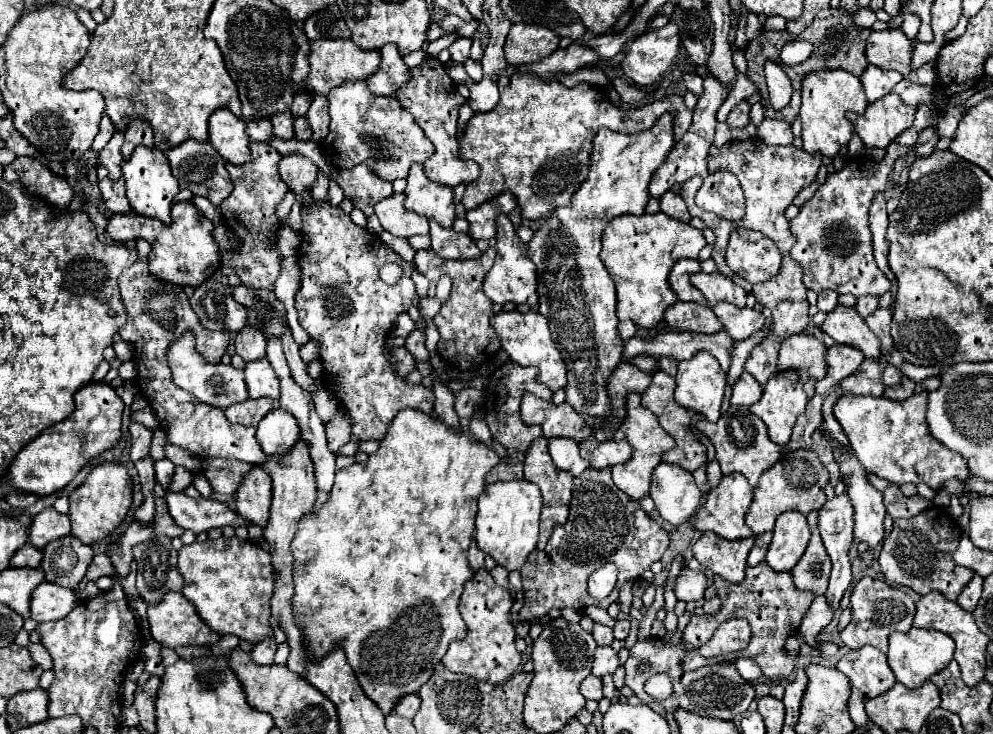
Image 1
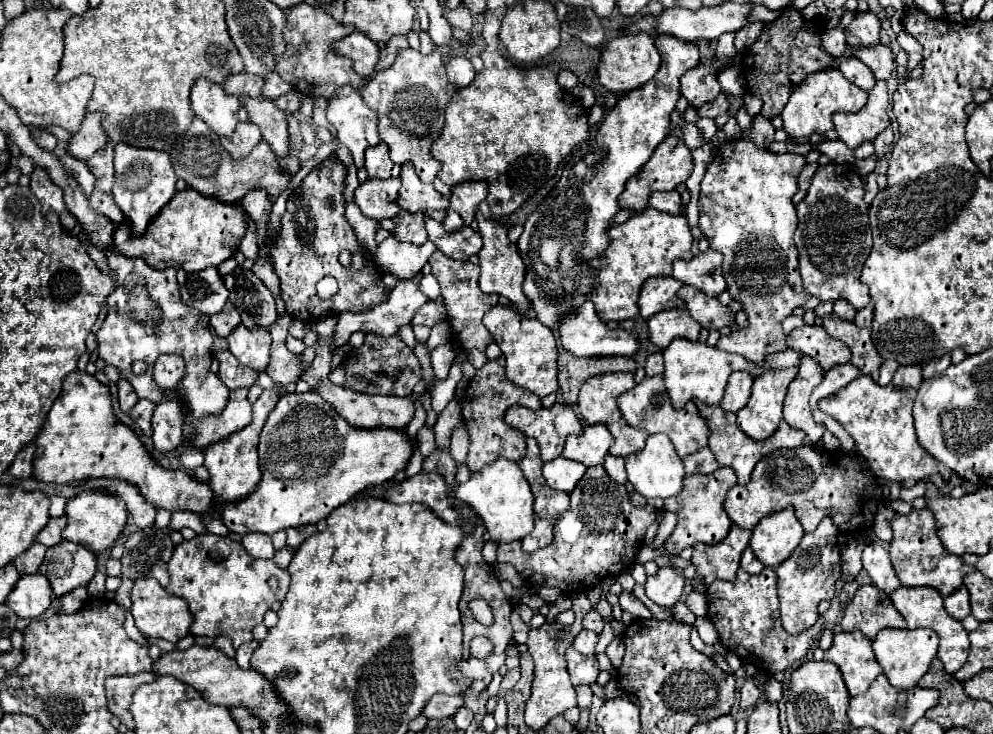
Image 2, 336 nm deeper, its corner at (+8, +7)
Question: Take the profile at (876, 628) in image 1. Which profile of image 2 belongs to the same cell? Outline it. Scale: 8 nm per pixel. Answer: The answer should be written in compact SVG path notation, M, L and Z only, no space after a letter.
M872 584L860 586L852 602L844 608L842 630L860 630L868 640L874 640L876 634L884 628L906 628L906 622L894 608L890 596Z

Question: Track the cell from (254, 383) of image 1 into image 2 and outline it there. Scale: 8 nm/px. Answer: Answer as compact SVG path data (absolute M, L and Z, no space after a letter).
M238 326L228 338L228 350L240 360L242 366L252 370L266 370L270 360L270 332L268 330L248 330Z

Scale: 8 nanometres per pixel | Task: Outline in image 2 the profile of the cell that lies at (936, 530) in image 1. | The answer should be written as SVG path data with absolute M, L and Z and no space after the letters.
M924 508L924 510L914 510L906 516L894 514L892 518L892 532L894 538L890 542L890 558L894 572L902 586L932 586L936 588L942 596L950 596L954 590L962 586L962 580L968 572L974 572L974 566L968 566L962 562L960 556L954 556L946 552L942 546L938 534L936 534L936 520L934 514Z

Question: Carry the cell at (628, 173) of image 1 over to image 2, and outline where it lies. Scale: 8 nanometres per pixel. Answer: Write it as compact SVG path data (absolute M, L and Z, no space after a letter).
M662 36L654 38L656 46L662 56L660 70L656 72L650 82L644 86L624 94L618 104L606 112L604 122L598 126L598 132L592 140L580 144L564 162L562 176L556 184L556 188L542 200L542 204L528 216L524 224L524 232L518 238L518 250L526 264L526 280L524 280L524 296L532 302L532 308L536 310L536 318L546 324L556 336L560 334L560 322L566 314L576 312L590 292L594 290L594 280L598 276L598 270L590 266L590 260L600 258L604 250L610 244L608 226L610 220L620 212L620 194L624 192L624 184L630 176L634 176L652 156L654 148L670 134L670 114L676 108L676 102L680 98L680 78L690 68L698 66L698 48L696 44L682 42L674 36Z

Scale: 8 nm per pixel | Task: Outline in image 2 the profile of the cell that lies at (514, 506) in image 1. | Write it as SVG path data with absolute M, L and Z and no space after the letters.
M498 458L496 462L484 466L480 472L472 474L468 482L456 488L456 498L470 504L476 514L484 520L484 526L494 544L508 544L514 540L522 540L532 532L534 526L534 510L532 510L532 492L520 470L520 466L512 460Z

